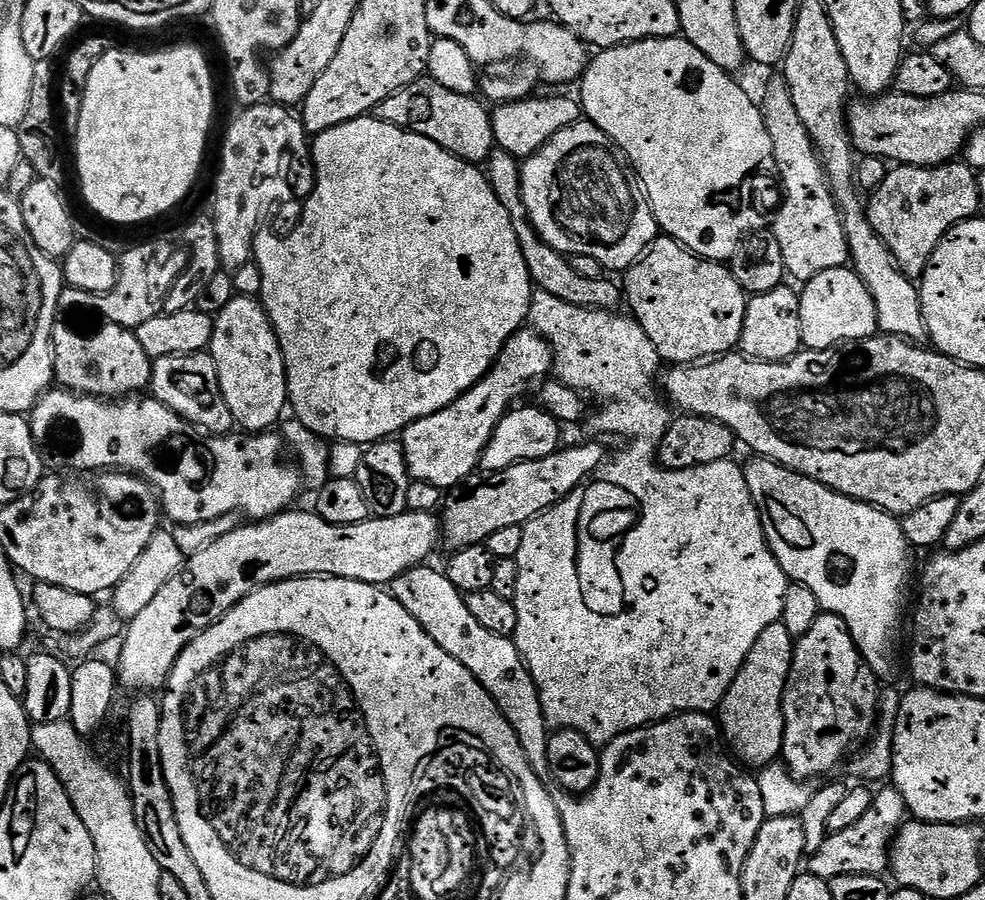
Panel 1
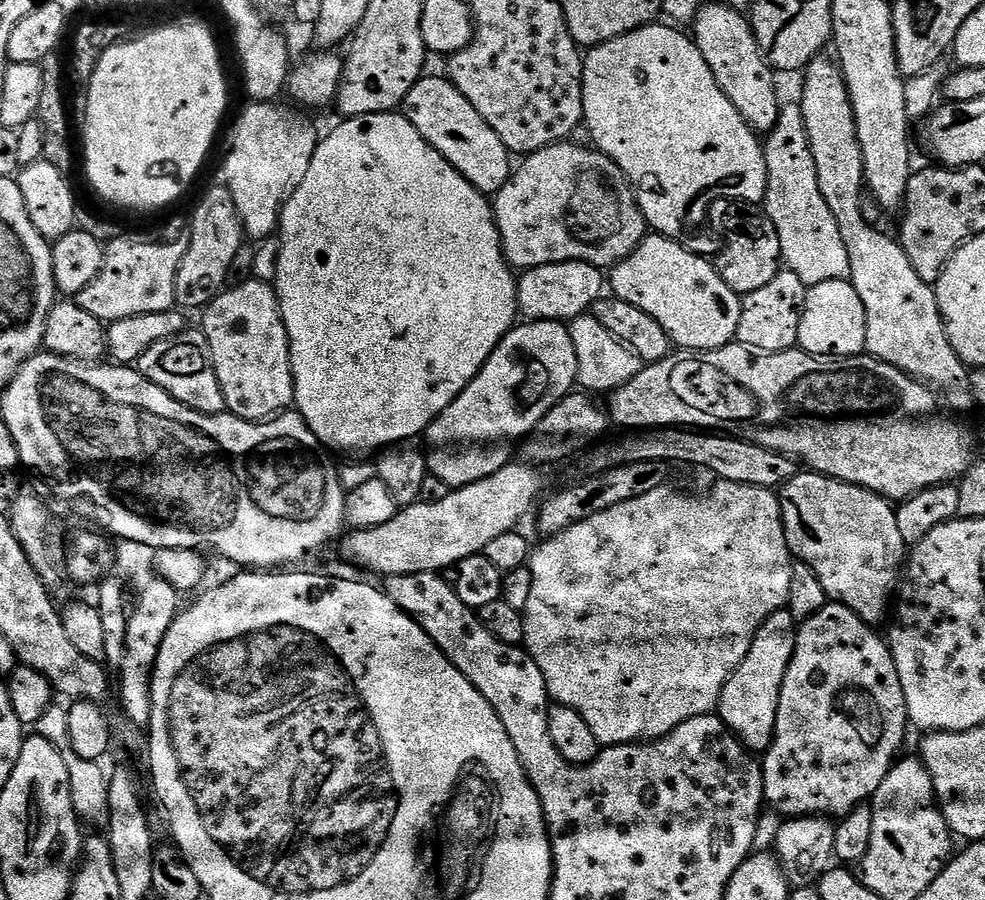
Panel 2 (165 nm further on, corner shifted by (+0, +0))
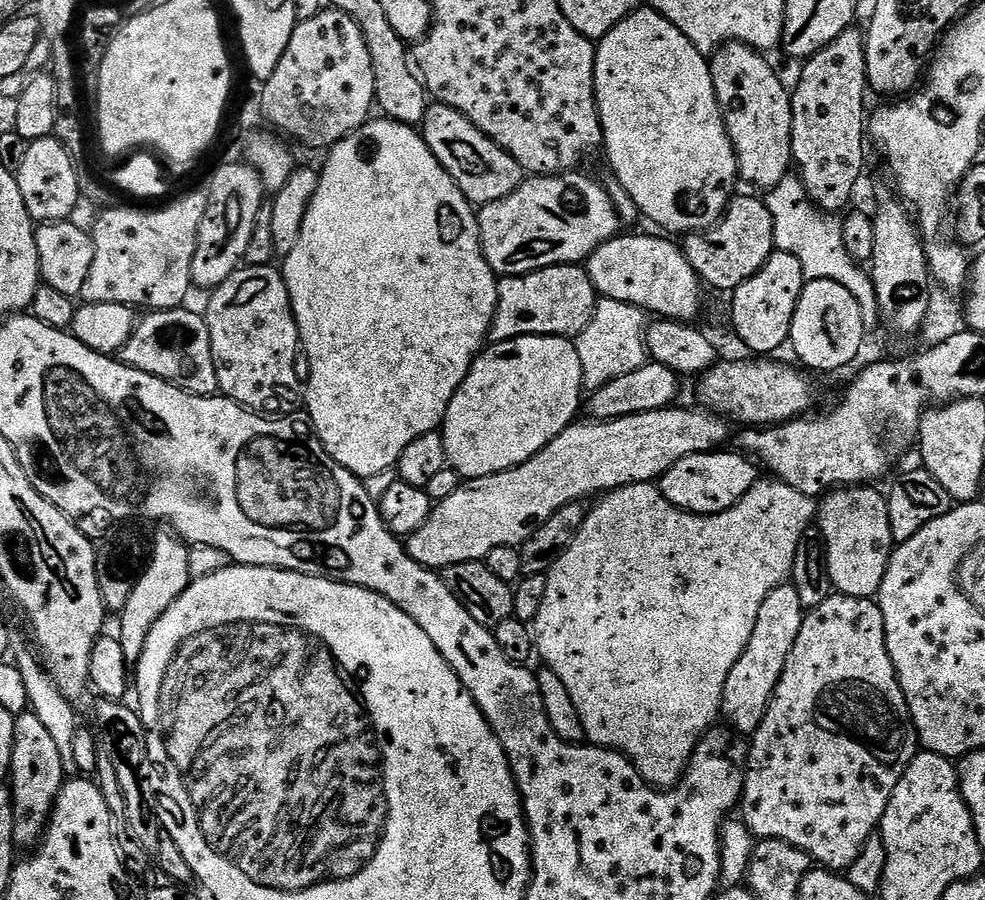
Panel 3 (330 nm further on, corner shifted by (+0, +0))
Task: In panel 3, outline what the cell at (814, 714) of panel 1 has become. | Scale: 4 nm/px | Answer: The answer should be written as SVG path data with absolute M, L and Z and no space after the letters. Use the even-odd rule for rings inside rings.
M833 594L826 602L822 602L822 606L811 609L805 615L802 630L798 630L798 642L794 642L786 658L782 678L768 703L766 718L762 718L762 726L758 726L758 730L751 733L748 763L744 769L744 793L740 796L738 805L738 812L741 812L739 815L753 837L762 840L785 840L790 846L805 852L819 867L843 873L852 865L854 858L858 858L862 846L866 846L868 839L879 829L880 820L884 817L884 811L890 802L890 794L894 794L894 786L898 786L906 766L915 758L917 751L916 727L908 715L908 703L888 653L884 619L879 603L872 598L863 600Z

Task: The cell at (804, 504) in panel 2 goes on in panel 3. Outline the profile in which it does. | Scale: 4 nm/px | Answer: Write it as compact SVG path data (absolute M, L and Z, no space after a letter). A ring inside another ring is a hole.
M872 486L838 488L823 497L818 504L818 532L828 552L828 573L833 589L839 595L867 600L875 597L882 586L882 578L888 569L888 560L894 551L894 541L888 517L888 502L883 491L875 492Z

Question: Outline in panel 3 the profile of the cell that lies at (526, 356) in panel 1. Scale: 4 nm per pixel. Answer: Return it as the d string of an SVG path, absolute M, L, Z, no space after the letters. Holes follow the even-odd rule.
M519 336L485 347L472 364L462 386L458 386L444 415L442 435L447 467L455 470L465 481L516 468L534 458L534 454L554 442L562 430L574 423L580 408L582 412L585 392L582 362L575 343L567 336Z

